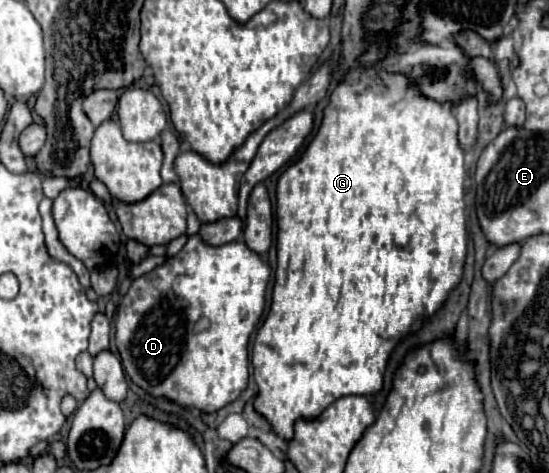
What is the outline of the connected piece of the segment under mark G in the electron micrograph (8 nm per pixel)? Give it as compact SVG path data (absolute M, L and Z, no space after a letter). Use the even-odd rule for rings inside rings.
M354 69L348 73L346 81L340 83L334 91L332 91L332 99L330 105L324 109L324 121L316 133L316 137L312 139L312 143L306 147L306 153L300 157L300 161L296 161L294 165L290 165L278 179L278 193L276 193L276 221L278 221L278 235L276 235L276 245L278 245L278 269L276 269L276 281L274 281L274 293L272 293L272 305L270 311L262 323L262 327L258 329L258 335L254 339L254 349L252 349L252 367L254 367L254 379L258 385L258 395L254 399L254 409L256 413L260 413L272 427L272 431L282 437L284 441L290 441L294 437L294 423L298 419L304 421L314 421L330 403L334 403L336 399L344 397L344 395L374 395L378 391L382 391L384 387L384 373L386 373L386 365L388 365L388 357L392 353L392 349L404 339L408 337L408 333L414 333L416 329L420 329L420 323L424 317L432 317L436 315L444 303L450 297L450 291L456 289L460 285L462 279L462 269L464 269L464 259L466 259L466 225L464 225L464 177L466 177L466 169L464 169L464 153L458 147L458 123L452 115L452 107L450 105L440 105L432 99L420 97L418 89L404 77L404 75L390 75L386 71L378 71L376 75L364 73L360 69Z

